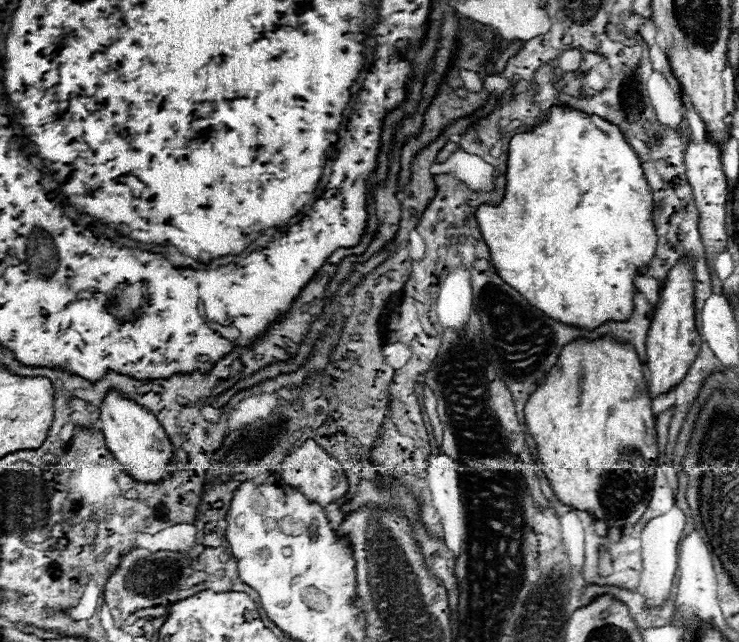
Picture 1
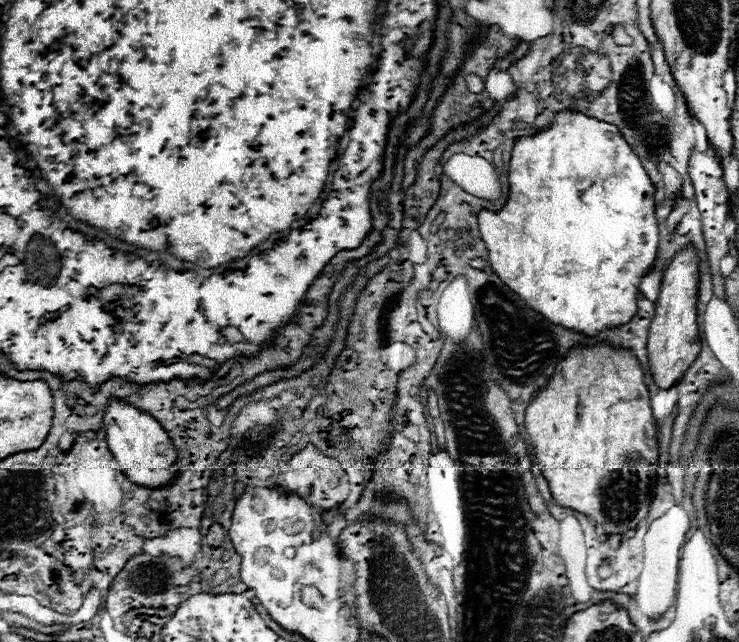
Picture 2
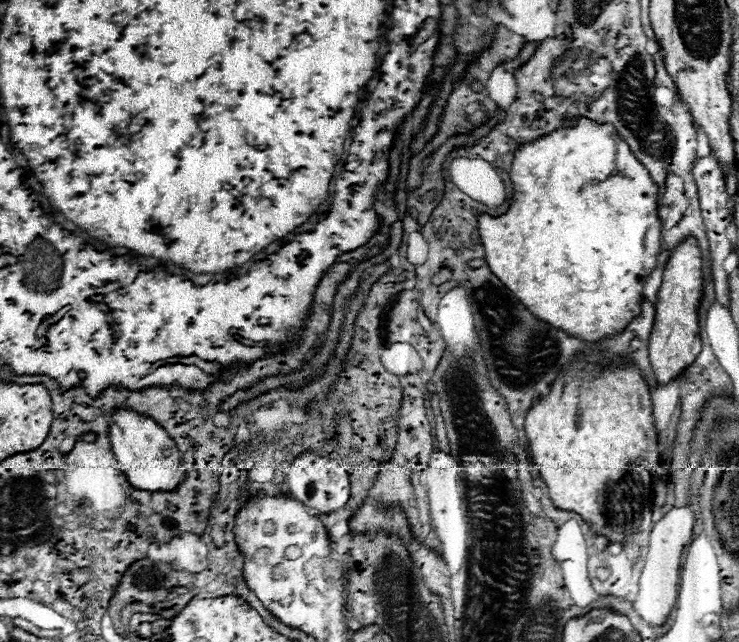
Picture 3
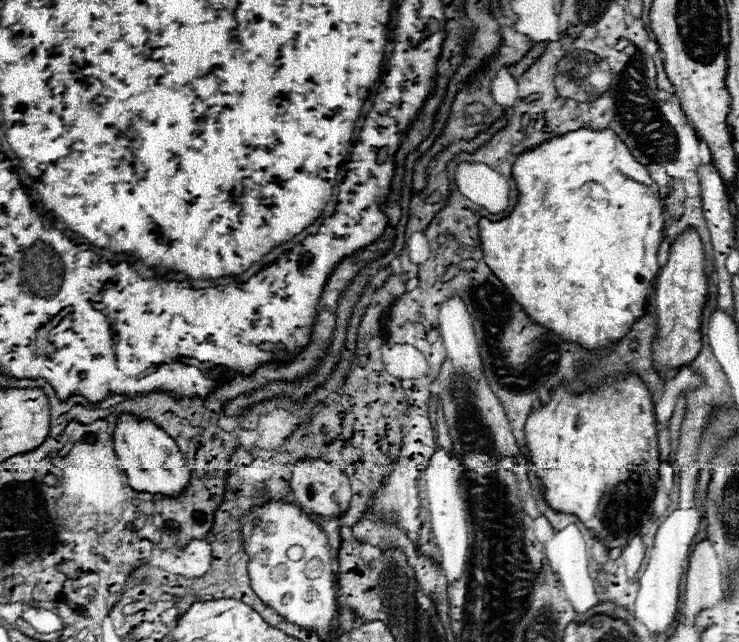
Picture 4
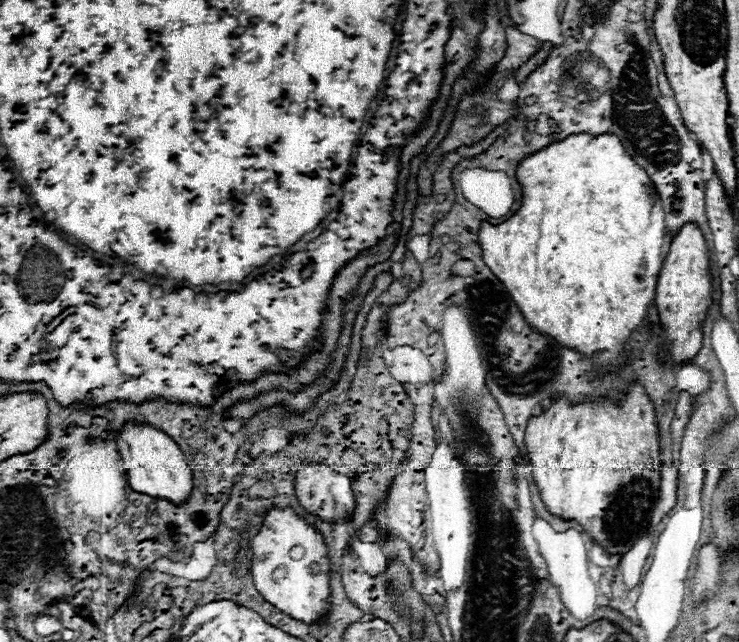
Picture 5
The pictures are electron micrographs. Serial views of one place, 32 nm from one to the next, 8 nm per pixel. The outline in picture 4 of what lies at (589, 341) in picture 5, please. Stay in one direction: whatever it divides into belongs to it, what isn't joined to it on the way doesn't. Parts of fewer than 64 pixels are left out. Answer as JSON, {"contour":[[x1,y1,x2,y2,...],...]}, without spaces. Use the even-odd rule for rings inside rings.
{"contour":[[578,128,578,130,566,132,566,134,552,136,536,148,524,150,522,154,516,156,516,162,512,166,512,178,514,178,516,190,518,190,518,200,516,200,516,206,512,208,512,212,496,222,492,222,486,216,480,218,478,226,480,226,480,242,482,242,482,250,484,250,484,262,502,280,502,284,510,290,514,300,518,300,518,304,522,304,522,308,530,314,532,320,540,322,542,326,550,328,556,334,562,334,562,338,574,340,588,350,604,348,612,340,620,340,630,330,630,326,644,314,644,304,648,302,646,290,658,270,658,250,662,244,662,228,664,228,658,184,654,184,648,170,640,162,636,162,636,158,630,154,628,146,610,128,604,128,604,130]]}

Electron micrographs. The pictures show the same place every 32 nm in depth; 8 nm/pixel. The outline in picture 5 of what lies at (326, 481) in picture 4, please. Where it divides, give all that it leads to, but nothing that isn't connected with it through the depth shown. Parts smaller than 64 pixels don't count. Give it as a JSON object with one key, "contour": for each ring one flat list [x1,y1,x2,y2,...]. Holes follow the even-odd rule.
{"contour":[[312,464,312,466,298,468,294,474,294,490,296,490,296,498,298,498,300,506,306,512,316,514,328,522,344,520,354,508,354,494,352,494,352,484,350,484,348,476,334,472,324,464]]}

